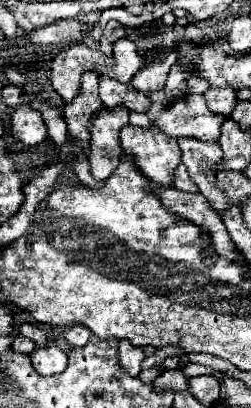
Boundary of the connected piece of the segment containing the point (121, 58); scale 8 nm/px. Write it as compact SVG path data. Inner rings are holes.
M120 39L114 43L114 63L112 65L96 65L96 71L100 75L108 75L116 81L130 83L132 77L142 71L148 65L146 53L136 47L130 39Z

